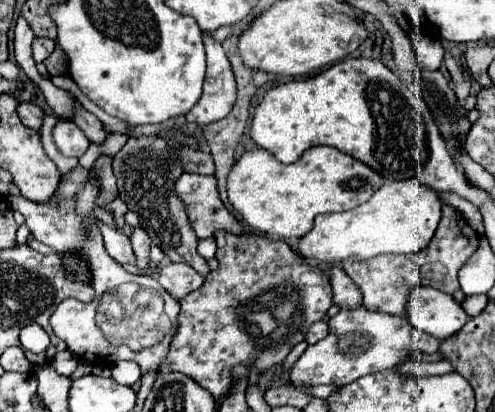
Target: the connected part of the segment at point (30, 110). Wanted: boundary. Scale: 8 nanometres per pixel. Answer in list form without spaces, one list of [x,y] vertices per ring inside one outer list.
[[[20,103],[20,105],[18,105],[18,117],[22,119],[22,123],[24,123],[26,127],[38,131],[40,125],[42,125],[44,113],[42,113],[42,109],[40,109],[38,105],[34,105],[34,103]]]

